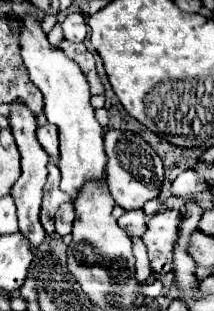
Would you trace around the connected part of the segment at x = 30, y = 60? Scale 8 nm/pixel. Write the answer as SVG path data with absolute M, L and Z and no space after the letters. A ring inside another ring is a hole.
M26 17L22 21L22 59L28 67L30 79L44 95L44 115L48 123L54 123L60 131L60 161L58 167L62 171L60 189L68 193L72 199L78 197L80 189L88 181L106 181L106 163L108 157L104 153L104 135L102 127L94 117L94 107L90 105L90 89L80 67L68 59L58 47L50 45L40 23L34 17Z

